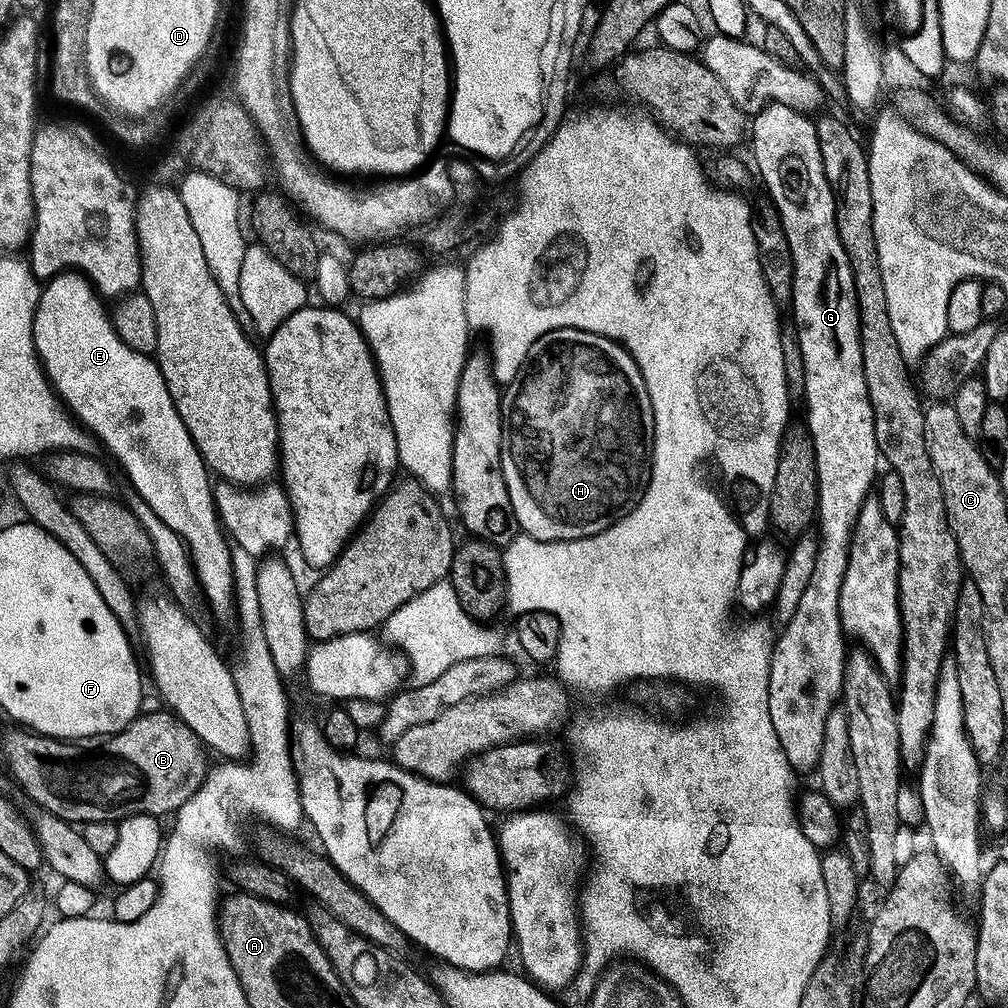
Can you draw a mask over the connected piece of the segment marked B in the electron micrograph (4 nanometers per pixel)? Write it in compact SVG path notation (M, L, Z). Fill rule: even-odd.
M145 711L131 720L127 728L97 739L95 743L56 740L52 736L37 736L23 726L12 726L4 736L4 756L8 759L8 768L12 771L13 778L20 783L20 788L26 795L32 796L35 807L54 814L73 826L103 820L120 822L132 815L164 818L167 812L179 812L203 784L205 787L210 767L204 761L206 749L190 730L190 726L183 724L180 717L171 711L163 711Z

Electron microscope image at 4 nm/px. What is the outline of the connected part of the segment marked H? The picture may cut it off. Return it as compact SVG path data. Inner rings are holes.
M555 328L553 332L548 332L545 336L538 338L540 343L540 352L536 358L532 358L530 362L524 362L517 372L518 382L516 383L516 394L512 400L503 400L503 402L510 402L502 406L502 442L500 443L500 453L502 454L502 474L506 478L506 490L510 494L510 506L512 507L512 514L515 523L518 525L519 531L525 536L533 536L535 540L577 540L578 538L586 538L598 534L602 530L606 530L612 525L612 521L621 520L628 511L640 501L640 497L644 495L646 486L652 477L652 447L654 446L654 414L650 406L650 394L646 390L646 382L642 378L642 374L638 370L638 366L634 362L634 358L627 350L615 340L599 336L593 332L587 332L581 328Z

